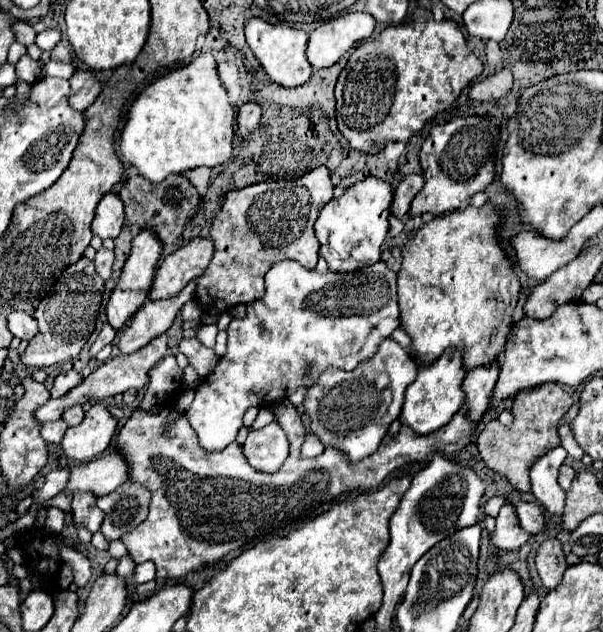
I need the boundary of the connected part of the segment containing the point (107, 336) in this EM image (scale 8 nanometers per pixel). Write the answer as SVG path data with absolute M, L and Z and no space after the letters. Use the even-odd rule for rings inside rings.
M105 324L105 326L103 326L103 330L101 330L101 334L97 336L95 344L91 346L91 358L95 358L95 354L97 354L105 344L111 344L111 342L113 342L113 338L115 338L115 334L117 334L117 330L113 330L113 326L111 326L111 324Z

